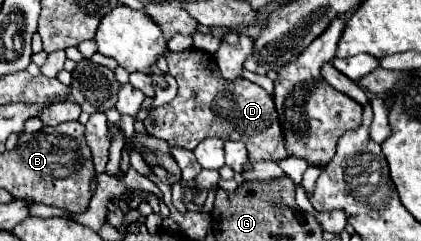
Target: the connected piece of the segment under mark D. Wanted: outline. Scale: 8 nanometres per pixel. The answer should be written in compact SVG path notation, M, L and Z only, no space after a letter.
M189 49L181 53L167 55L169 73L175 77L179 91L175 99L157 107L143 121L149 135L169 141L173 147L183 147L193 151L205 137L219 137L223 141L243 141L249 151L249 159L261 161L281 161L287 159L285 137L281 135L281 123L273 105L273 97L259 85L247 79L235 79L229 83L221 79L217 63L211 53L201 49Z

